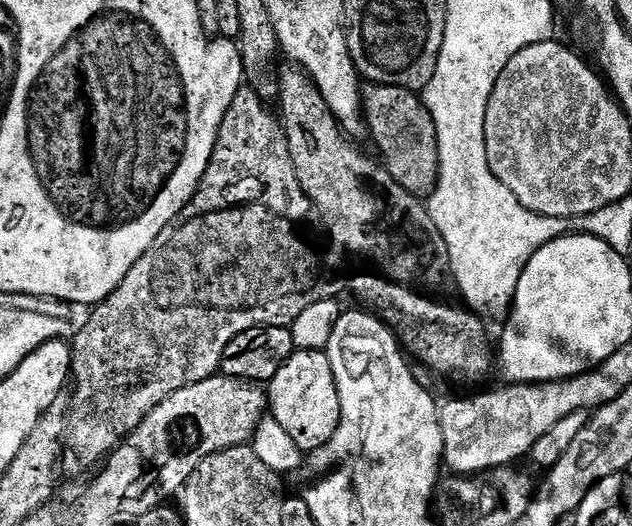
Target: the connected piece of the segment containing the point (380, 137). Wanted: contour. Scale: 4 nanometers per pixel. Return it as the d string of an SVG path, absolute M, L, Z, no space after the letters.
M373 84L363 92L363 120L395 182L413 196L428 198L439 182L439 142L435 122L424 99L408 88Z

